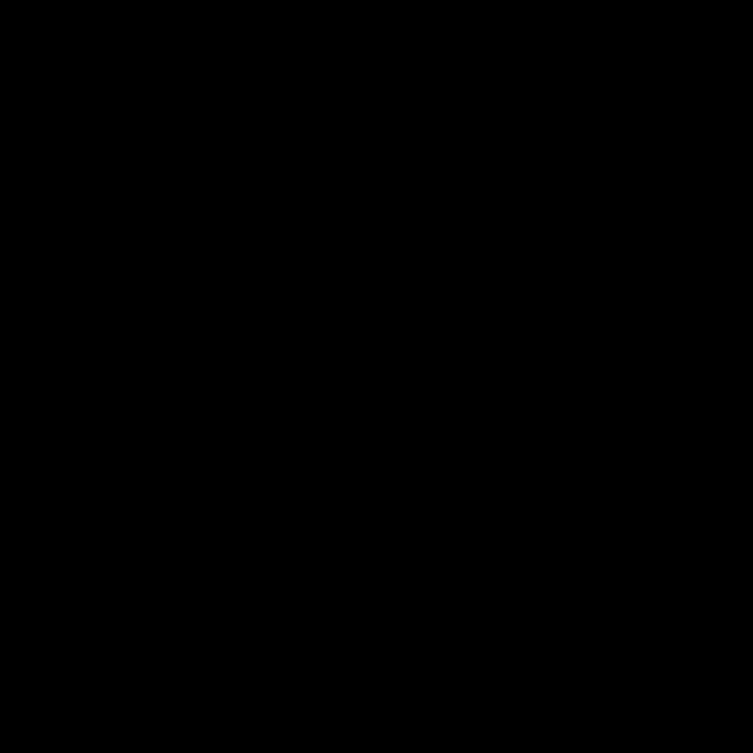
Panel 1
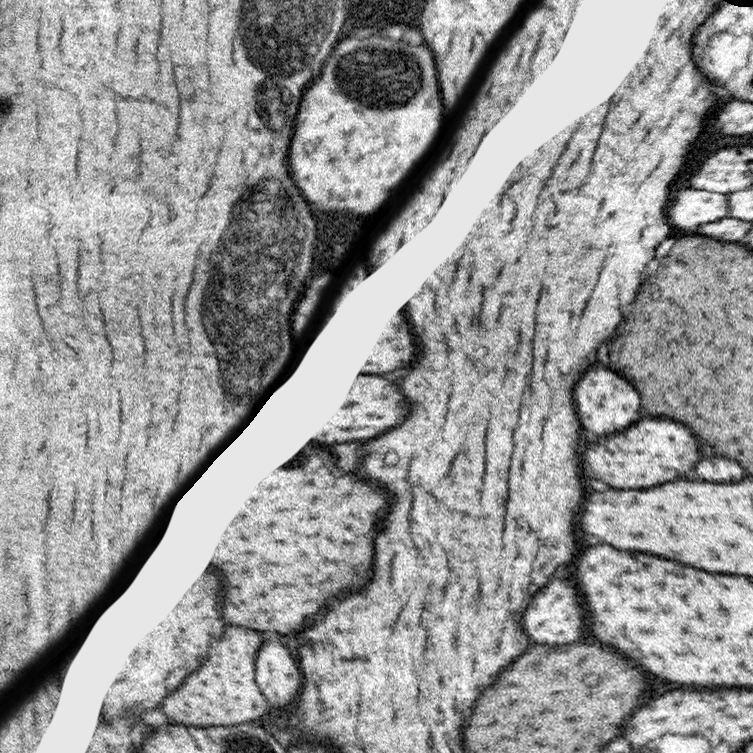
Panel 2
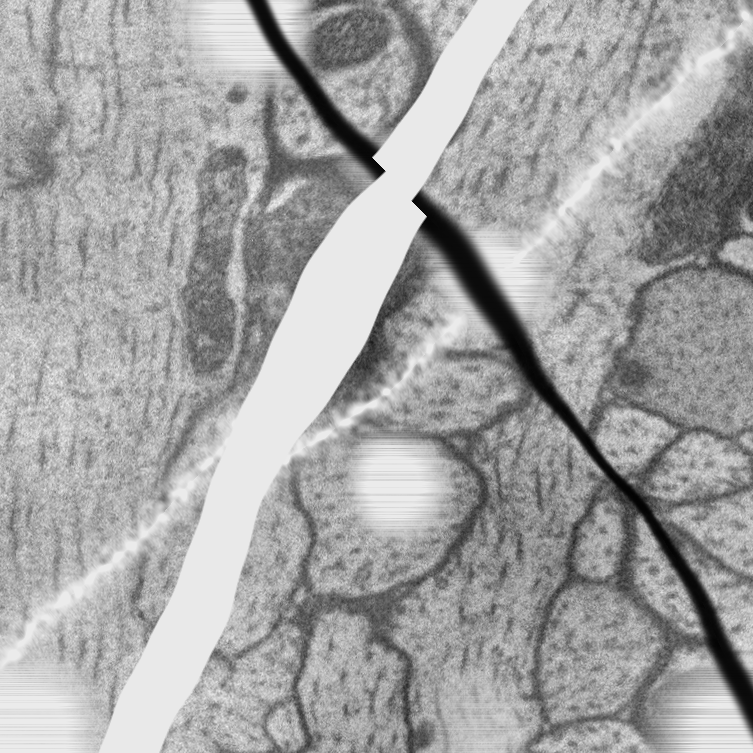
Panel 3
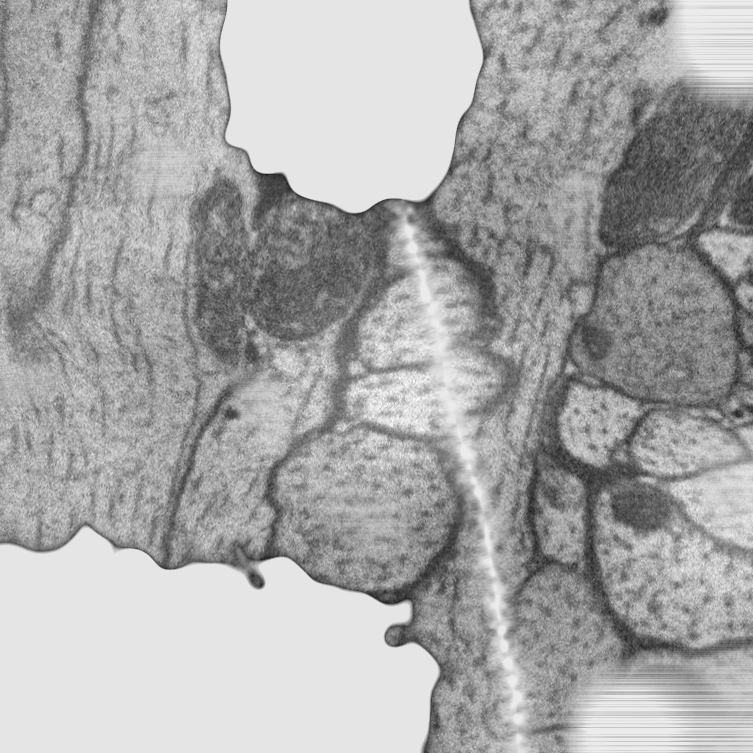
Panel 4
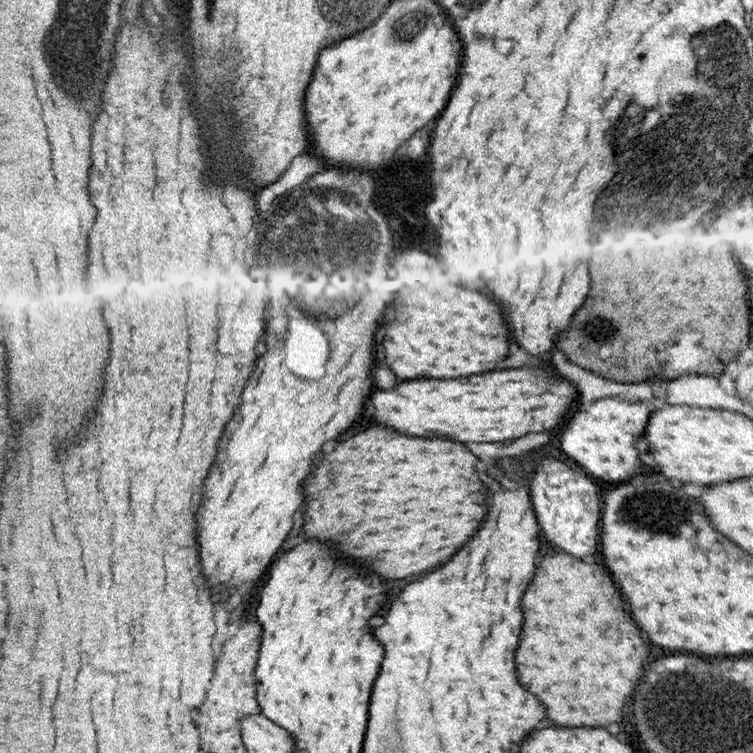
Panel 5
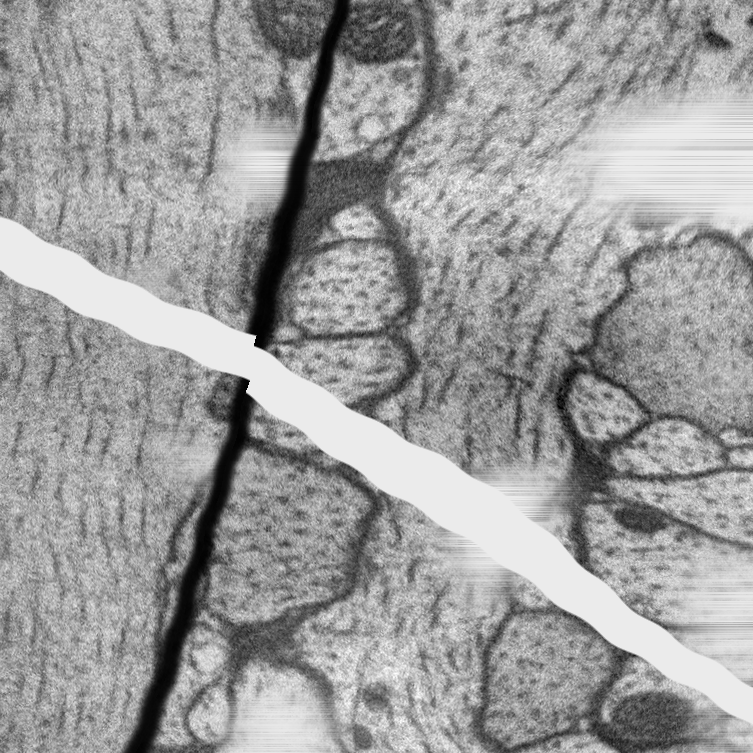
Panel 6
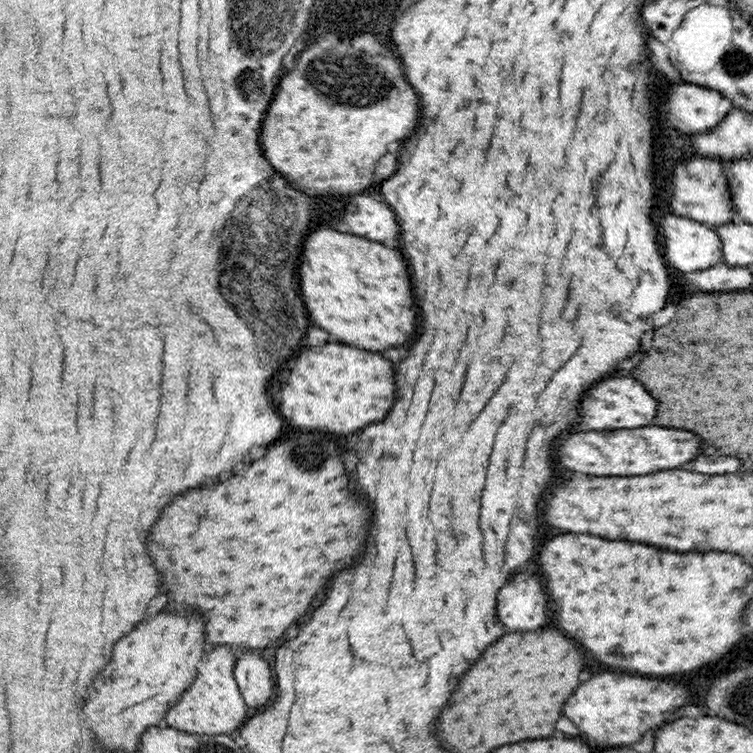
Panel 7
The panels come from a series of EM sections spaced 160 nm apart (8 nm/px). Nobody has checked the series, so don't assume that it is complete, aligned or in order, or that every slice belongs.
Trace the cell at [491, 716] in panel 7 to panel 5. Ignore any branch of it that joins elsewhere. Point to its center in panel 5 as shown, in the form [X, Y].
[582, 649]

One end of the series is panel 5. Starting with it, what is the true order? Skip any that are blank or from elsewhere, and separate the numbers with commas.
5, 4, 3, 6, 2, 7

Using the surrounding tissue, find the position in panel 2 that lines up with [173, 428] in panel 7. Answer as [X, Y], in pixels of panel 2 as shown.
[167, 436]

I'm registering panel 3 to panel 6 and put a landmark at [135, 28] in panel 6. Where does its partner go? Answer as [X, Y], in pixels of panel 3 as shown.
[105, 38]

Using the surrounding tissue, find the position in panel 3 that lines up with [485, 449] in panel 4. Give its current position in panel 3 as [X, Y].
[533, 462]

